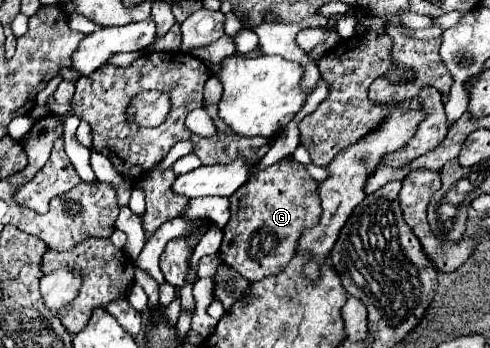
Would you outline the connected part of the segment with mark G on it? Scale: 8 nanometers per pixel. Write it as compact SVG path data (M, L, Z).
M292 156L258 172L246 186L230 196L230 222L224 228L222 262L250 282L280 274L294 256L294 246L306 226L318 222L318 182Z

